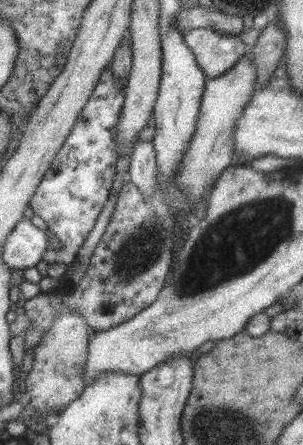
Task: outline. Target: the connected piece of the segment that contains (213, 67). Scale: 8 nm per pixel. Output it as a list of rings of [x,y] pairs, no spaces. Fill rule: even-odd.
[[[194,28],[183,35],[183,42],[191,53],[193,53],[198,69],[209,79],[220,77],[223,73],[229,72],[229,69],[240,61],[243,53],[247,52],[247,47],[236,36],[228,36],[209,28]]]

